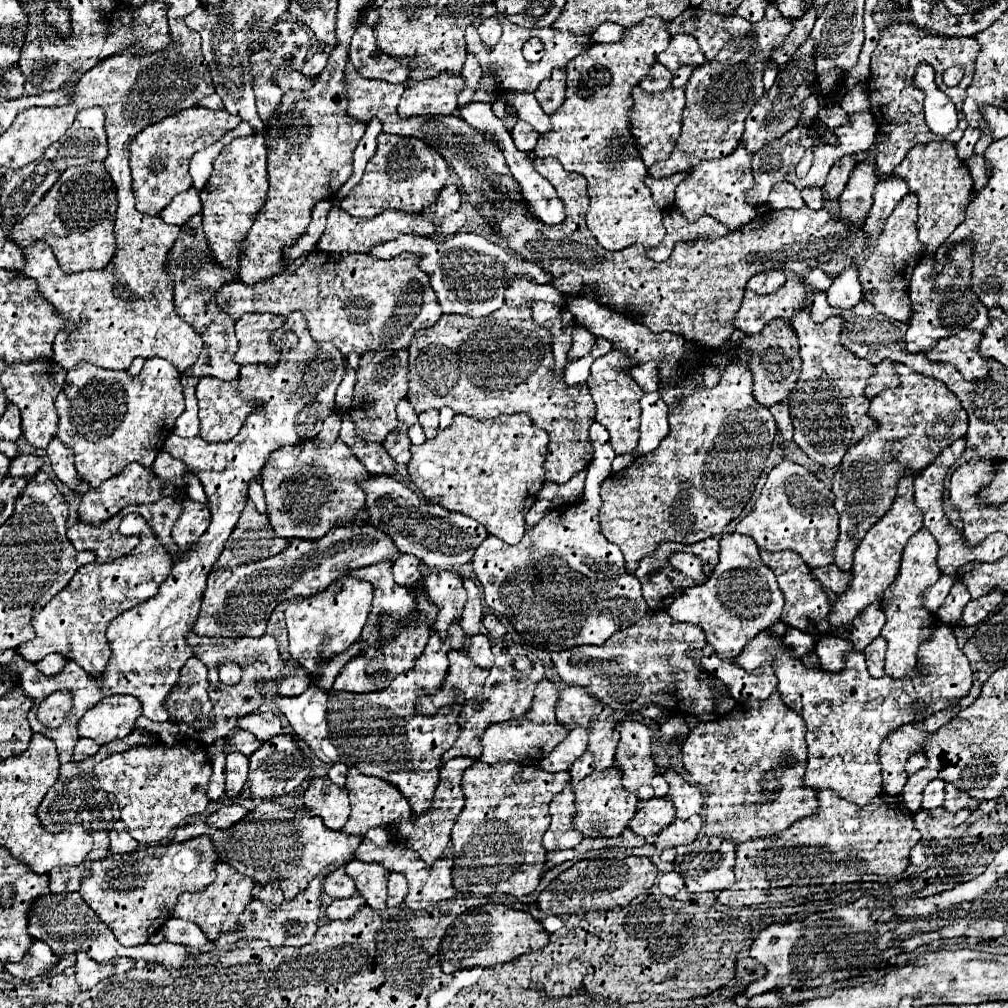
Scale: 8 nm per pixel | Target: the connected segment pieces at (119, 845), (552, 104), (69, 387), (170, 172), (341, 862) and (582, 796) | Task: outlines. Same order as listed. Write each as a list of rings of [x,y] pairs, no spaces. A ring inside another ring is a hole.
[[[119,820],[115,824],[115,828],[109,832],[109,840],[111,840],[111,850],[113,852],[131,852],[137,848],[137,840],[133,840],[125,828],[125,824]]]
[[[553,70],[553,76],[537,86],[535,98],[545,114],[553,114],[565,100],[565,70]]]
[[[151,358],[145,362],[139,376],[129,376],[127,372],[101,370],[91,362],[79,362],[73,370],[67,370],[65,388],[55,400],[59,414],[57,438],[75,452],[75,468],[83,482],[91,488],[101,486],[107,478],[119,474],[129,462],[139,462],[151,466],[155,456],[163,450],[163,442],[169,438],[175,418],[183,412],[183,392],[179,384],[179,372],[163,358]]]
[[[193,106],[149,128],[143,128],[131,142],[131,172],[133,172],[133,192],[137,196],[137,210],[147,216],[159,216],[159,212],[173,200],[173,196],[191,188],[189,176],[191,156],[197,150],[219,140],[239,122],[241,118],[231,116],[227,110],[207,110],[201,106]]]
[[[273,800],[261,802],[255,810],[245,814],[245,820],[239,820],[227,830],[217,830],[203,820],[179,826],[173,842],[185,842],[201,834],[211,836],[219,860],[227,860],[237,872],[251,876],[253,882],[261,886],[277,884],[283,890],[285,900],[293,900],[301,890],[305,890],[309,880],[313,880],[313,876],[317,876],[325,866],[333,862],[337,866],[345,866],[353,860],[353,852],[363,840],[359,836],[347,836],[327,828],[323,820],[313,816],[307,808],[287,808]]]
[[[615,766],[585,776],[581,782],[573,786],[573,792],[577,796],[575,798],[577,816],[573,816],[573,826],[579,828],[579,832],[587,838],[619,836],[627,828],[629,820],[635,816],[637,798],[621,788],[621,772]]]

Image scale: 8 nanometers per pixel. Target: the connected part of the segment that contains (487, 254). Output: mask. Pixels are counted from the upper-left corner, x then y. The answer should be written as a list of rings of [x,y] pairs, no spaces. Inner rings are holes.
[[[473,232],[455,234],[453,238],[447,238],[447,240],[435,240],[431,236],[401,234],[397,240],[379,244],[377,248],[371,250],[371,254],[377,258],[393,258],[401,252],[411,252],[419,256],[419,268],[427,272],[443,312],[449,312],[449,314],[461,312],[473,318],[489,316],[491,312],[503,306],[503,294],[505,294],[505,288],[509,286],[509,280],[513,280],[513,276],[531,274],[535,282],[539,284],[549,282],[547,274],[537,264],[531,264],[519,258],[517,254],[509,254],[503,246],[493,244],[485,236],[473,234]]]

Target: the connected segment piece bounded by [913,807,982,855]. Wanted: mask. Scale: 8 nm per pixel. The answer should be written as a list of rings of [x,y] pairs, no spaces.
[[[943,807],[932,810],[920,809],[917,814],[913,814],[915,828],[921,833],[920,842],[923,842],[925,854],[931,854],[932,841],[940,841],[944,838],[959,838],[958,834],[967,829],[967,821],[974,822],[982,815],[982,810],[971,811],[962,809],[955,815]]]

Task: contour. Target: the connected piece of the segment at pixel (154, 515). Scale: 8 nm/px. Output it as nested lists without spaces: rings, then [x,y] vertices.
[[[163,496],[161,500],[153,502],[153,504],[141,504],[141,506],[129,506],[123,512],[137,512],[141,514],[149,526],[155,530],[155,534],[159,536],[161,544],[167,548],[167,552],[171,552],[173,540],[171,540],[171,528],[177,520],[177,516],[181,514],[181,502],[173,496]]]

